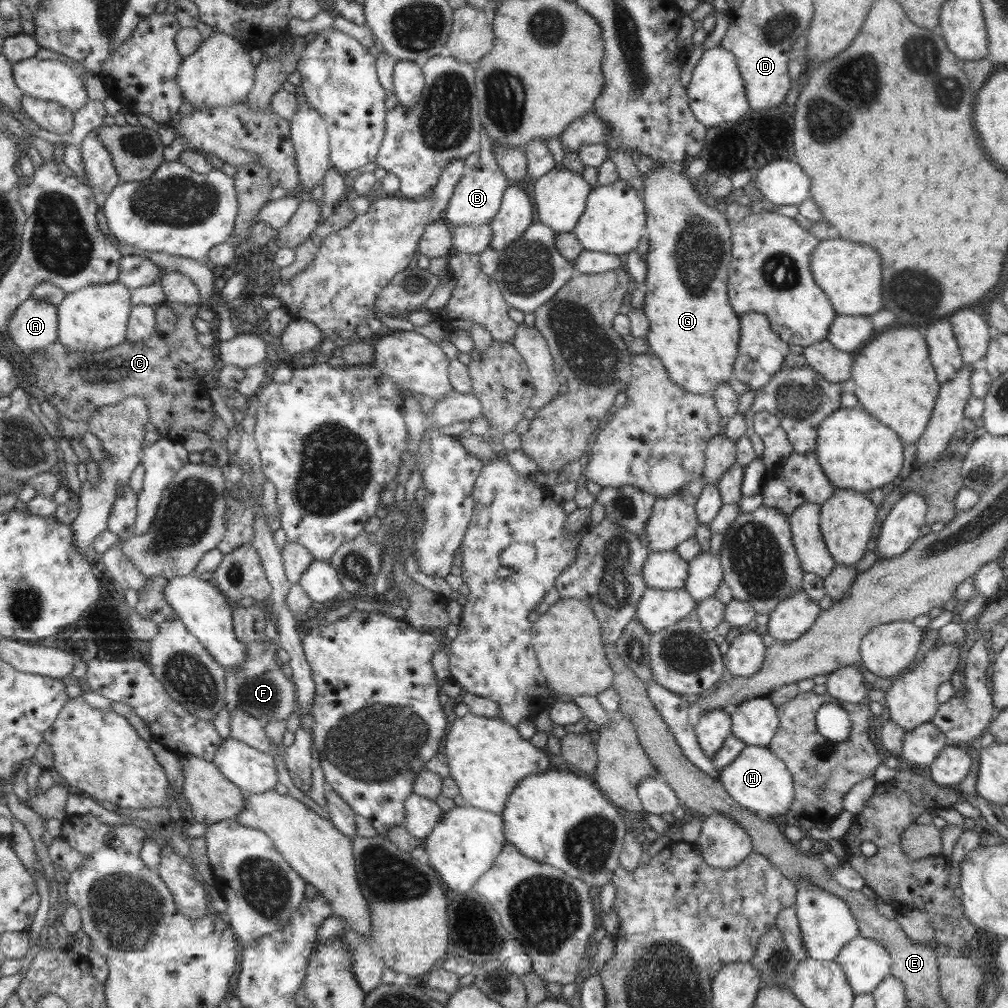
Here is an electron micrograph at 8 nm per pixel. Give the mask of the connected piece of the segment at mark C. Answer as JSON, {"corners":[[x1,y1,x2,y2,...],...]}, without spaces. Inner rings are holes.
{"corners":[[164,302,160,305,160,307,155,310,156,313,156,330,155,334,148,338,147,341,128,341,125,339,124,342,110,347,105,351,82,351,78,353,78,351,70,351,68,347,64,347,60,341,54,342,48,347,44,347,44,349,36,349,36,351,32,351,32,356,28,356,31,360,32,366,35,368,36,375,36,385,34,390,38,393,40,398,48,401,52,406,54,406,55,410,58,411,61,416,65,416,68,419,86,422,86,420,90,419,90,415,92,415,92,411,96,411,96,409,103,407,104,405,112,405,116,403,120,403,122,399,132,396,138,395,144,399,146,399,146,403,148,403,148,412,150,412,150,420,148,422,152,422,156,427,156,431,162,437,168,437,175,441,183,441,186,436,190,436,192,432,208,432,210,428,212,428,212,424,214,424,214,420,216,420,216,412,212,409,212,400,209,397,209,388,206,386,204,382,204,377,208,375,217,360,216,355,213,354,213,347,206,347,196,339,197,331,194,329,193,320,197,316,199,306,196,304,180,304,180,303,171,303]]}

